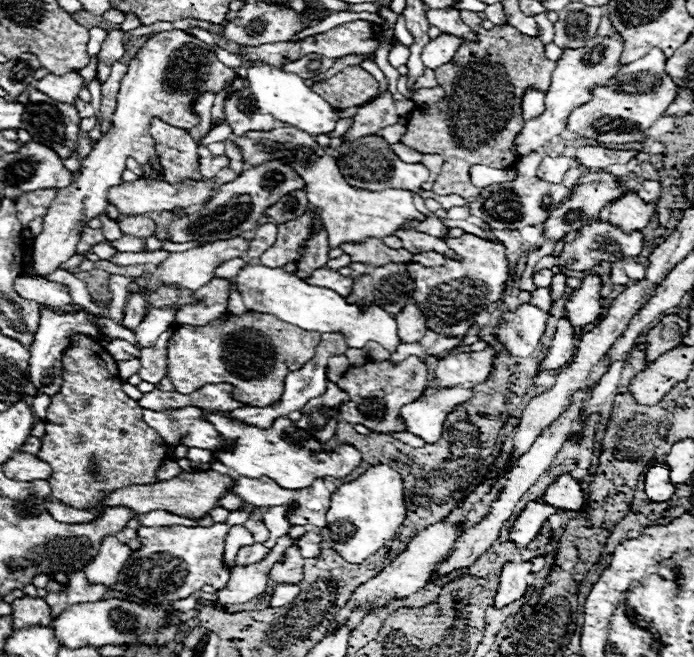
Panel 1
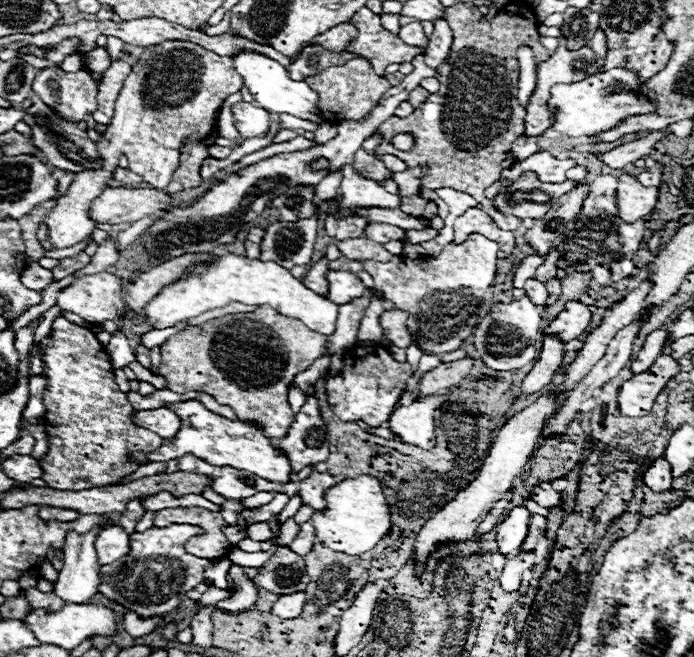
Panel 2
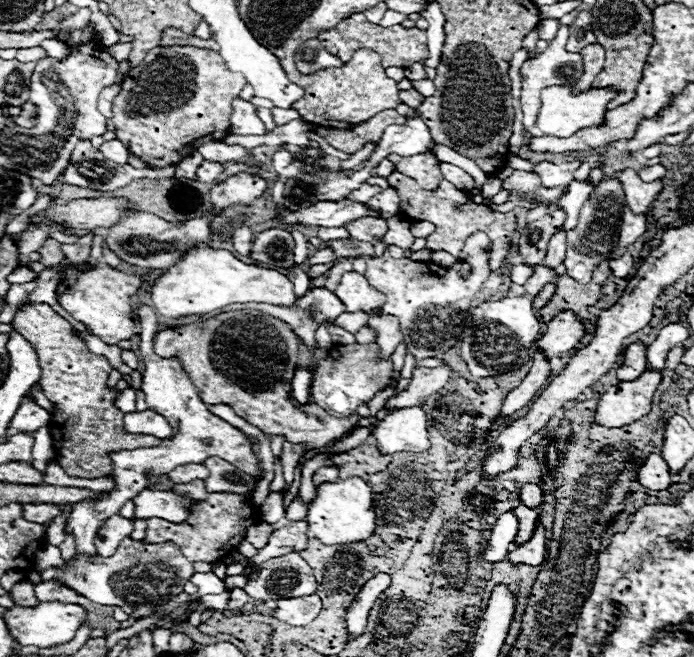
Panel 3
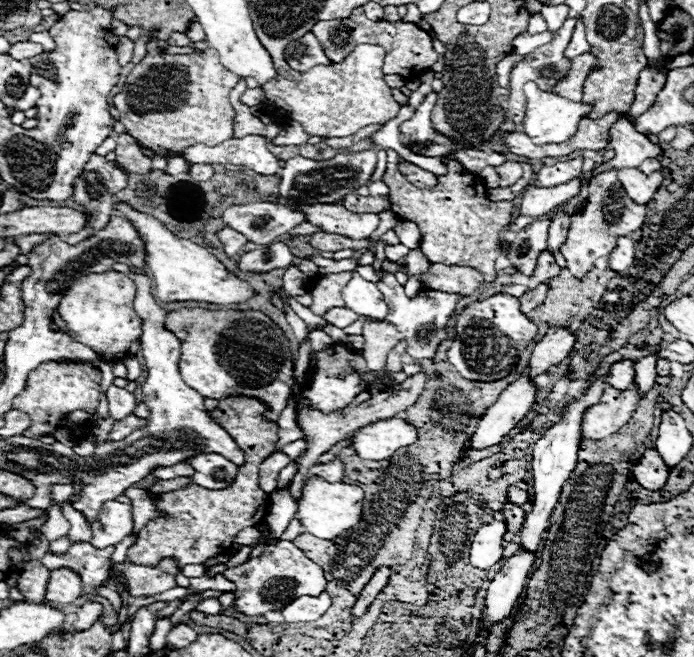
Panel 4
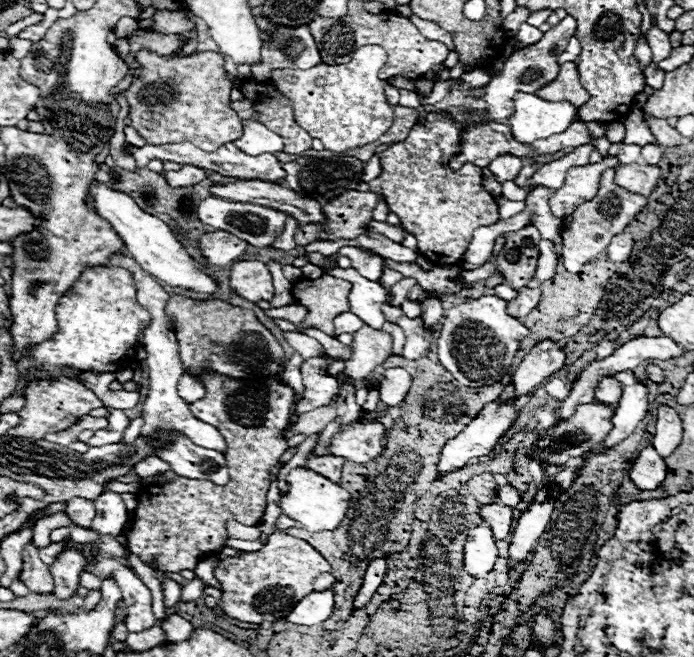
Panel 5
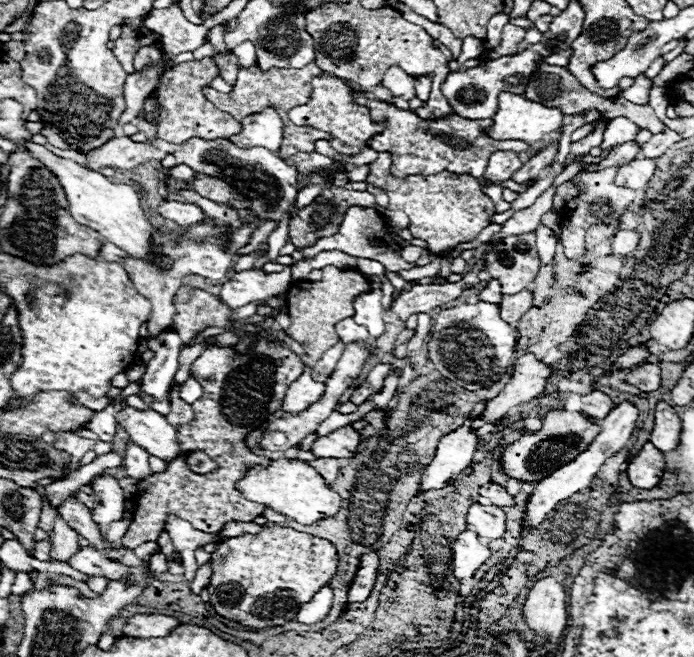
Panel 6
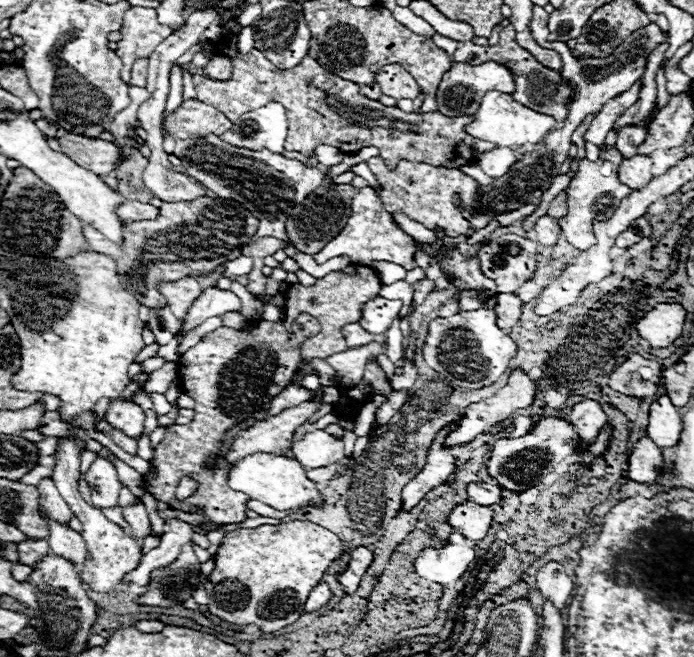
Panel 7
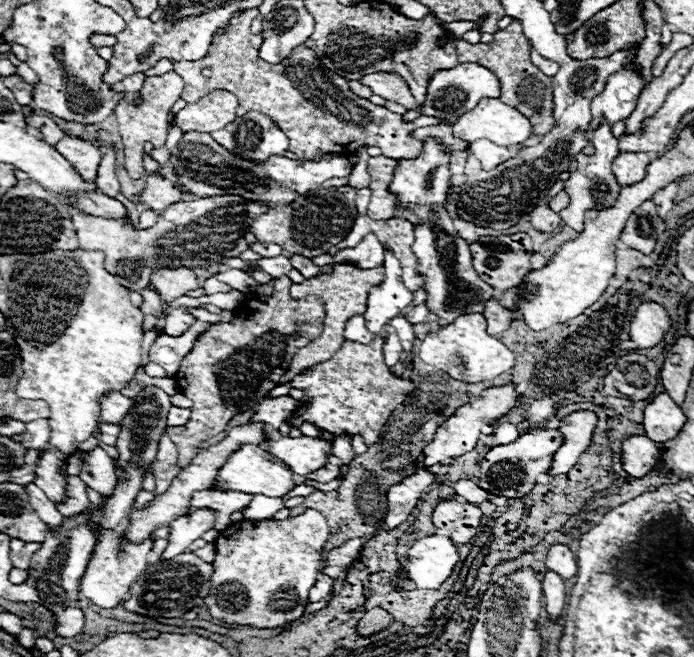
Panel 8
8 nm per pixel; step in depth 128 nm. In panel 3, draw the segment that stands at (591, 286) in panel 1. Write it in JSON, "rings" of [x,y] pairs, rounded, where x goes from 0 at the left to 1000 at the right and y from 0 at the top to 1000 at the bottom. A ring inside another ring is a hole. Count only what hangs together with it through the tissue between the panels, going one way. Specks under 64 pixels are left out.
{"rings":[[[816,472],[793,487],[787,508],[772,521],[772,527],[781,530],[790,545],[795,545],[830,530],[841,508],[844,496],[839,493],[839,487],[824,472]]]}

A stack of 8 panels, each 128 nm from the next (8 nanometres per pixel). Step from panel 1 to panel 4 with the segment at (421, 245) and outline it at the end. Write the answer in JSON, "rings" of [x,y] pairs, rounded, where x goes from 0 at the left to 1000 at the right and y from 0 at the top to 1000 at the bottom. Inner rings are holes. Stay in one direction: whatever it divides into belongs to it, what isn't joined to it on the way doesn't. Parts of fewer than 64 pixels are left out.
{"rings":[[[450,311],[427,317],[438,320],[444,326],[444,338],[464,344],[467,353],[481,353],[510,365],[533,362],[548,338],[545,326],[510,326],[484,311]]]}

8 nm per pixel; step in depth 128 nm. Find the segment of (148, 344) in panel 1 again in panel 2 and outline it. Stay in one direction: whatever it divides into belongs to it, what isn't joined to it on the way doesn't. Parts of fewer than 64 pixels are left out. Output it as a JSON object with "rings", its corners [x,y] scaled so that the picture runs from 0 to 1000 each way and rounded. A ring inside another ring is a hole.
{"rings":[[[326,387],[317,396],[311,396],[300,408],[280,408],[282,420],[268,420],[265,426],[256,426],[254,432],[245,432],[231,444],[231,451],[219,454],[219,460],[207,469],[210,484],[216,496],[225,502],[245,499],[254,490],[282,484],[291,475],[320,469],[329,460],[349,460],[357,466],[389,466],[401,478],[429,484],[438,496],[444,496],[452,505],[461,505],[467,511],[481,505],[484,484],[487,484],[487,463],[473,457],[470,451],[461,451],[441,438],[429,423],[418,417],[418,411],[395,402],[395,399],[378,399],[378,396],[357,396],[352,390]]]}

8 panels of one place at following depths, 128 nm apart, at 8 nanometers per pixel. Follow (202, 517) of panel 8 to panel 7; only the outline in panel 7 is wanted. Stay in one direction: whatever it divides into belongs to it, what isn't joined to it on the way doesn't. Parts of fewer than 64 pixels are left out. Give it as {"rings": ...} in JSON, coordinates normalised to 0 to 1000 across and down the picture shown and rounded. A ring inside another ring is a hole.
{"rings":[[[245,791],[245,801],[236,804],[236,816],[231,816],[231,831],[225,837],[216,837],[213,843],[207,843],[202,849],[202,865],[196,865],[187,874],[182,874],[182,886],[199,889],[199,892],[210,892],[216,886],[219,868],[239,865],[242,858],[248,858],[256,849],[259,834],[268,825],[274,825],[277,813],[280,810],[277,810],[271,795]]]}

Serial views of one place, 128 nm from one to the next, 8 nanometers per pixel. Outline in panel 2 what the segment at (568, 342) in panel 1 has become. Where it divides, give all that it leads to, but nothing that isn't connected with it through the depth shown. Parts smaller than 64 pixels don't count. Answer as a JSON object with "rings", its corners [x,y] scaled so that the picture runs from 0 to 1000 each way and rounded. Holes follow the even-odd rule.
{"rings":[[[801,508],[787,511],[769,560],[755,575],[752,600],[775,597],[787,584],[793,584],[795,572],[810,560],[810,548],[813,548],[813,521],[807,521]]]}

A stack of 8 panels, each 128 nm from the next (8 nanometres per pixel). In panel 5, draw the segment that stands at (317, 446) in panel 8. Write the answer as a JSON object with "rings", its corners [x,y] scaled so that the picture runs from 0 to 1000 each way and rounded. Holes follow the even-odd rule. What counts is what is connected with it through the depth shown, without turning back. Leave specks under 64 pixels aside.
{"rings":[[[507,642],[476,670],[481,694],[493,694],[507,703],[530,703],[545,697],[556,685],[556,651],[548,642]]]}

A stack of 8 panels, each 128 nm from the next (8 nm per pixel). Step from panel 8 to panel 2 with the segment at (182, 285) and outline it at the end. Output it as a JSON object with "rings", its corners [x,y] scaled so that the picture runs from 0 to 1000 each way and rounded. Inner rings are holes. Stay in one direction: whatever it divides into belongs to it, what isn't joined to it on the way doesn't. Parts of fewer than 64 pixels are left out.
{"rings":[[[392,469],[369,475],[329,478],[288,496],[271,496],[233,524],[231,569],[242,578],[242,594],[300,597],[317,615],[337,621],[346,639],[372,639],[380,661],[409,667],[424,627],[415,615],[415,588],[427,566],[444,560],[467,533],[470,511],[438,499],[429,487],[415,487]],[[666,545],[654,551],[640,551],[622,566],[611,569],[605,578],[605,603],[622,603],[634,600],[651,588],[660,588],[680,563],[683,548],[680,545]],[[418,788],[406,804],[403,804],[403,816],[401,816],[401,831],[415,831],[424,819],[427,819],[427,813],[432,810],[432,801]]]}

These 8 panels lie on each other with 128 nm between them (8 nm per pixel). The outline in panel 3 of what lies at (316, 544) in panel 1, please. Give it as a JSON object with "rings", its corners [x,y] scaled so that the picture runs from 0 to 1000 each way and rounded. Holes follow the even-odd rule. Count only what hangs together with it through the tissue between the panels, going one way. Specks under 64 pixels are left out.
{"rings":[[[418,795],[409,804],[401,804],[389,816],[386,831],[380,831],[378,840],[372,840],[369,846],[357,849],[354,863],[373,860],[380,852],[386,852],[386,849],[406,846],[406,843],[415,843],[415,840],[435,840],[435,837],[441,837],[441,828],[444,828],[441,807],[444,807],[441,795]]]}

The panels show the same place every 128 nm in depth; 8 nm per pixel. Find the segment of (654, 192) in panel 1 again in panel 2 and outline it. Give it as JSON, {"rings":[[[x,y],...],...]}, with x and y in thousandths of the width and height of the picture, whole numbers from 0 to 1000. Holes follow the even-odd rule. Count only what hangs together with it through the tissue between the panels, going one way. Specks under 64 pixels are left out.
{"rings":[[[951,259],[925,262],[916,274],[919,274],[925,283],[931,283],[931,286],[948,286],[948,283],[951,283]]]}

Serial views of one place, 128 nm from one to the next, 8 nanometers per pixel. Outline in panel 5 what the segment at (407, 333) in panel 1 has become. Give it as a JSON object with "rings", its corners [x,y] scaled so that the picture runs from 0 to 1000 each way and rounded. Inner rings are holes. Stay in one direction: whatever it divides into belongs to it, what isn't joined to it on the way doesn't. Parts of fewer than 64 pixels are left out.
{"rings":[[[524,493],[507,518],[507,548],[499,551],[499,569],[510,578],[533,572],[565,539],[565,511]]]}

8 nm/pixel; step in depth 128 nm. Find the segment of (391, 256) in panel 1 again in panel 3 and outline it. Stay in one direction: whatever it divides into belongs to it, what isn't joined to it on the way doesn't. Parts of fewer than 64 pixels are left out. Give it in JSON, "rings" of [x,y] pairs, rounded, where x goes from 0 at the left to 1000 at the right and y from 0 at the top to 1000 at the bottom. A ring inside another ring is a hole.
{"rings":[[[506,362],[478,365],[473,374],[481,381],[487,393],[513,393],[513,390],[536,390],[539,377],[530,368],[519,368]]]}

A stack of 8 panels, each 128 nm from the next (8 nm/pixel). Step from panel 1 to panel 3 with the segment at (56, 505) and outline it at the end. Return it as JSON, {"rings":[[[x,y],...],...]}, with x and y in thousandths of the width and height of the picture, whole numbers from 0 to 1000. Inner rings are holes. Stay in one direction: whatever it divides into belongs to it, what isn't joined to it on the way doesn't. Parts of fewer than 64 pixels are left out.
{"rings":[[[40,767],[35,770],[35,788],[46,795],[72,795],[86,785],[89,776],[78,767]]]}

